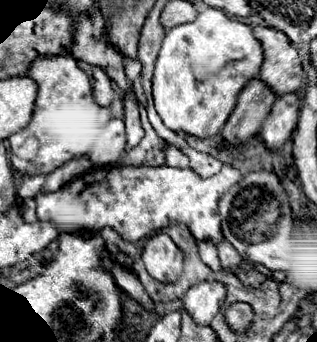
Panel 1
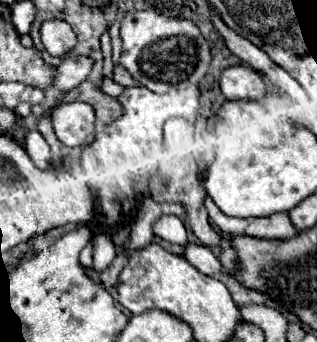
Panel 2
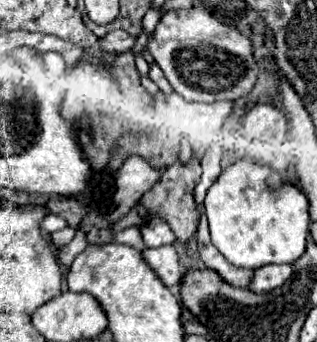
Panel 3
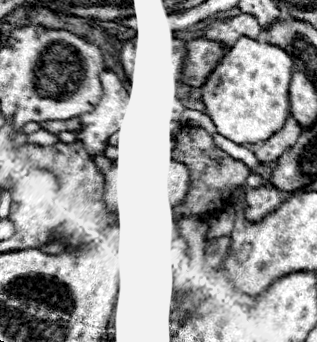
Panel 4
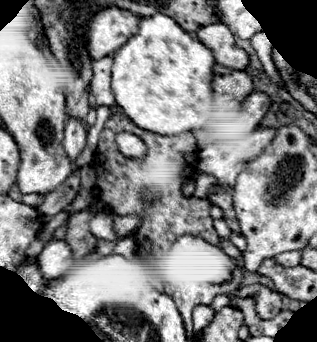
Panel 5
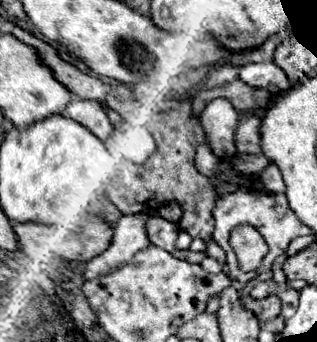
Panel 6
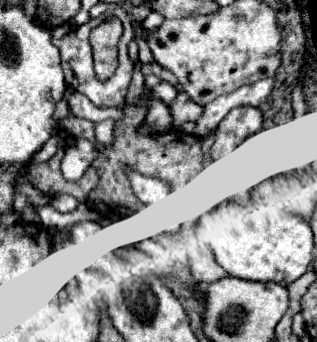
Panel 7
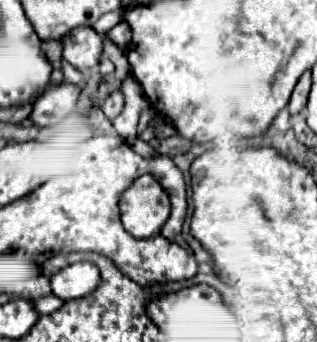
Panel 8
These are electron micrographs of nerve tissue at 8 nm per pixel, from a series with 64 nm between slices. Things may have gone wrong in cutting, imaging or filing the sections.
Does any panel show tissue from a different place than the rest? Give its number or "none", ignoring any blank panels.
8

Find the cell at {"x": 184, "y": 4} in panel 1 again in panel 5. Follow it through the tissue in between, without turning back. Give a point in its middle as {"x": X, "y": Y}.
{"x": 106, "y": 31}

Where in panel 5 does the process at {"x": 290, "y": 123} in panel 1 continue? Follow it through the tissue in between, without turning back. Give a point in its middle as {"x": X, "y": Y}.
{"x": 253, "y": 108}

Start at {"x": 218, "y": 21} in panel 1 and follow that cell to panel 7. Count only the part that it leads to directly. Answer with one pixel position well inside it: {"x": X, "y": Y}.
{"x": 259, "y": 245}

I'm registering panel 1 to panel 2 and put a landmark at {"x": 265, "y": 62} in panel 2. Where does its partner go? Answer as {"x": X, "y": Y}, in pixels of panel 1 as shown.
{"x": 310, "y": 106}

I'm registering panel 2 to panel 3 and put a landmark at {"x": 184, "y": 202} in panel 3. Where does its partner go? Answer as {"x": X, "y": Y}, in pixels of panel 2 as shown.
{"x": 185, "y": 193}

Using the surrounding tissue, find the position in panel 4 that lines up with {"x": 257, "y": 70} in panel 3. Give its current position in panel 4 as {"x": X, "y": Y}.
{"x": 74, "y": 38}

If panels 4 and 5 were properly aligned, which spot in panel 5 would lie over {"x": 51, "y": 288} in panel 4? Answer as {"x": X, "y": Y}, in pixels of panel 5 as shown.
{"x": 130, "y": 312}

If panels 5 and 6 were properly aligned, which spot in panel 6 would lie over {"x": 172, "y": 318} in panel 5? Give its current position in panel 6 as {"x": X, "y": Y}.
{"x": 310, "y": 207}

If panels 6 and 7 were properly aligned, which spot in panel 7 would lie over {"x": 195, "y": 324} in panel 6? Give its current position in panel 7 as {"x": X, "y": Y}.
{"x": 184, "y": 11}

